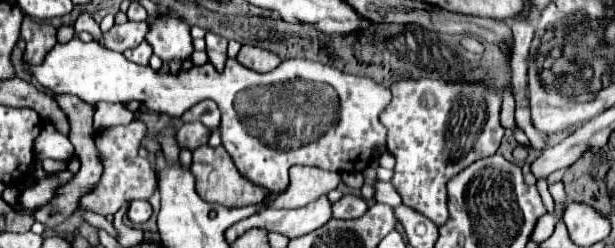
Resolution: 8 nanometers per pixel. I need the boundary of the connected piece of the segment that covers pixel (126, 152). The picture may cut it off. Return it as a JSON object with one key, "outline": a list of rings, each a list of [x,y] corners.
{"outline":[[[132,121],[130,125],[118,125],[104,129],[96,135],[96,147],[104,161],[104,175],[100,183],[80,201],[82,211],[92,211],[102,217],[114,215],[126,201],[134,199],[150,199],[156,191],[156,173],[152,173],[152,165],[148,159],[138,155],[140,141],[146,135],[146,125],[140,121]]]}

